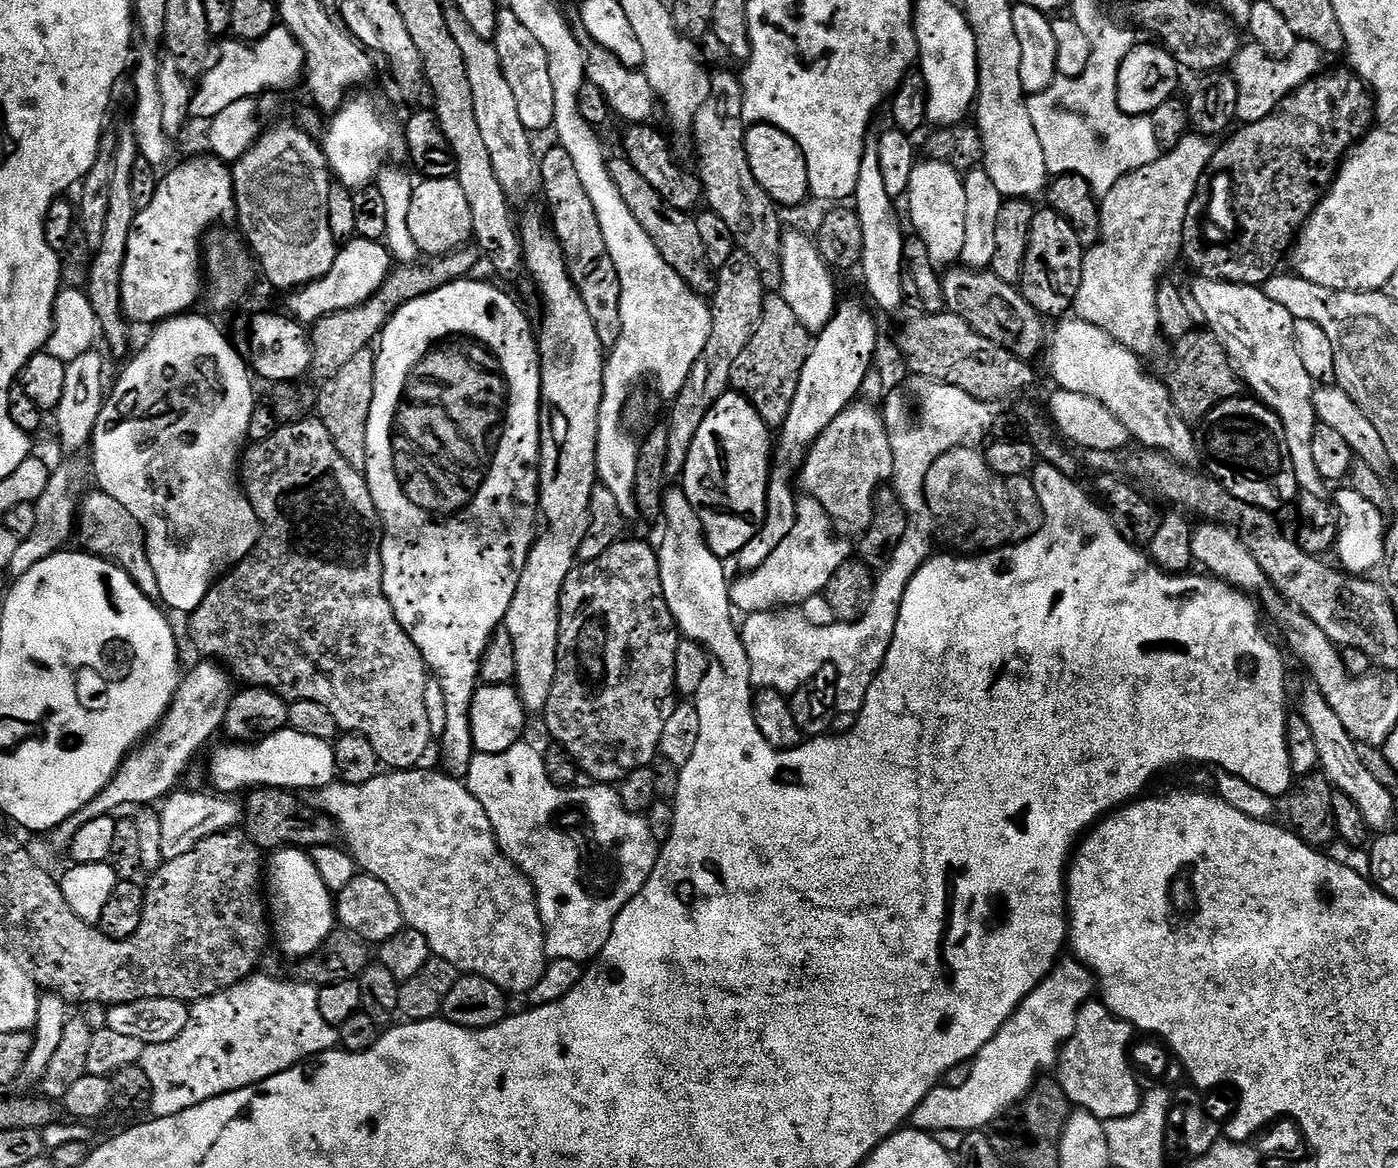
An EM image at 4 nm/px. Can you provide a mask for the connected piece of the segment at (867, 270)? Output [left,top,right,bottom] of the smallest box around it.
[854,139,906,312]

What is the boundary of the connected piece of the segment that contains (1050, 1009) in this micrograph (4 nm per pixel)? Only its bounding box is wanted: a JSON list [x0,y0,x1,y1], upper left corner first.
[911,958,1093,1134]

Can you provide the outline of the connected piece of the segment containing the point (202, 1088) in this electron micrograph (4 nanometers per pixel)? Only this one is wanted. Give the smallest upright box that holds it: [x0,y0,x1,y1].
[139,974,339,1117]

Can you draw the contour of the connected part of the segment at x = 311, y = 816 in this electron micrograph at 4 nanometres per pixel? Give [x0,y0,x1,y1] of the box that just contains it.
[244,789,338,852]

